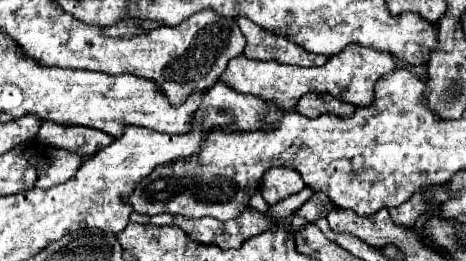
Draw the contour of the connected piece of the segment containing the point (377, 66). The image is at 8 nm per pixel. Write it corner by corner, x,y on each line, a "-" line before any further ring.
348,45
344,51
340,51
338,55
330,57
322,67
294,67
294,65
280,65
276,61
252,61
246,59
244,55
234,57
226,71
218,77
218,81
226,83
228,87
232,87
238,93
246,93
246,95
254,95
266,101
274,101
280,105
280,109
290,111
298,105
298,99
302,95
306,95
308,91
314,93
332,93
336,97
342,97
348,103
366,107
372,103
374,99
374,85
376,81
394,71
398,67
394,55
386,53
386,51
374,51
372,47
362,47
362,45

